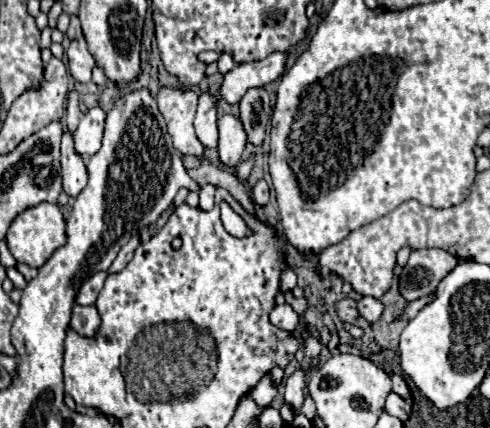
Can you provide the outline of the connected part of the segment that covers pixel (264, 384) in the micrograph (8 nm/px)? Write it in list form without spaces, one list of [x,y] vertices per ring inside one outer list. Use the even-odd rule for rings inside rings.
[[[270,374],[262,376],[262,380],[252,388],[252,398],[256,400],[256,404],[260,408],[268,406],[276,398],[276,394],[278,394],[278,388],[276,388],[276,384],[274,384],[274,380],[272,380]]]

